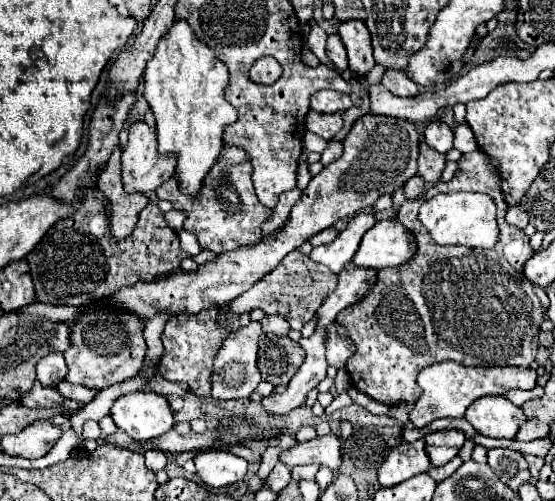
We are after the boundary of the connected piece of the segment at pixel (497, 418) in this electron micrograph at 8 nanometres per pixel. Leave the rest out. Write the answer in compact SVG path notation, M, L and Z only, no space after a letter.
M482 397L466 409L466 421L480 435L494 439L512 439L524 419L524 411L506 397Z

